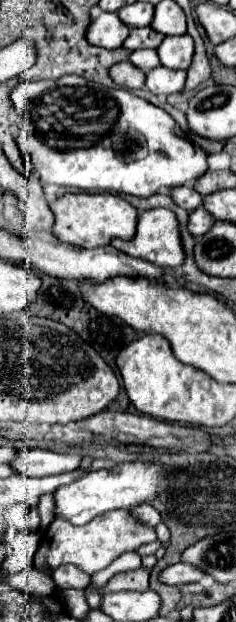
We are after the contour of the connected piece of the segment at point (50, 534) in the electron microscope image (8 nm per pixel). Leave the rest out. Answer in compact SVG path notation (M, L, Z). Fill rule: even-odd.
M127 510L107 512L105 516L95 518L85 526L73 526L73 524L69 524L69 520L55 518L43 534L43 540L35 554L35 568L51 574L61 564L75 564L79 570L83 570L85 574L91 576L99 570L105 570L123 552L137 550L141 544L153 542L153 540L157 540L155 528L143 524L139 518L135 518Z

